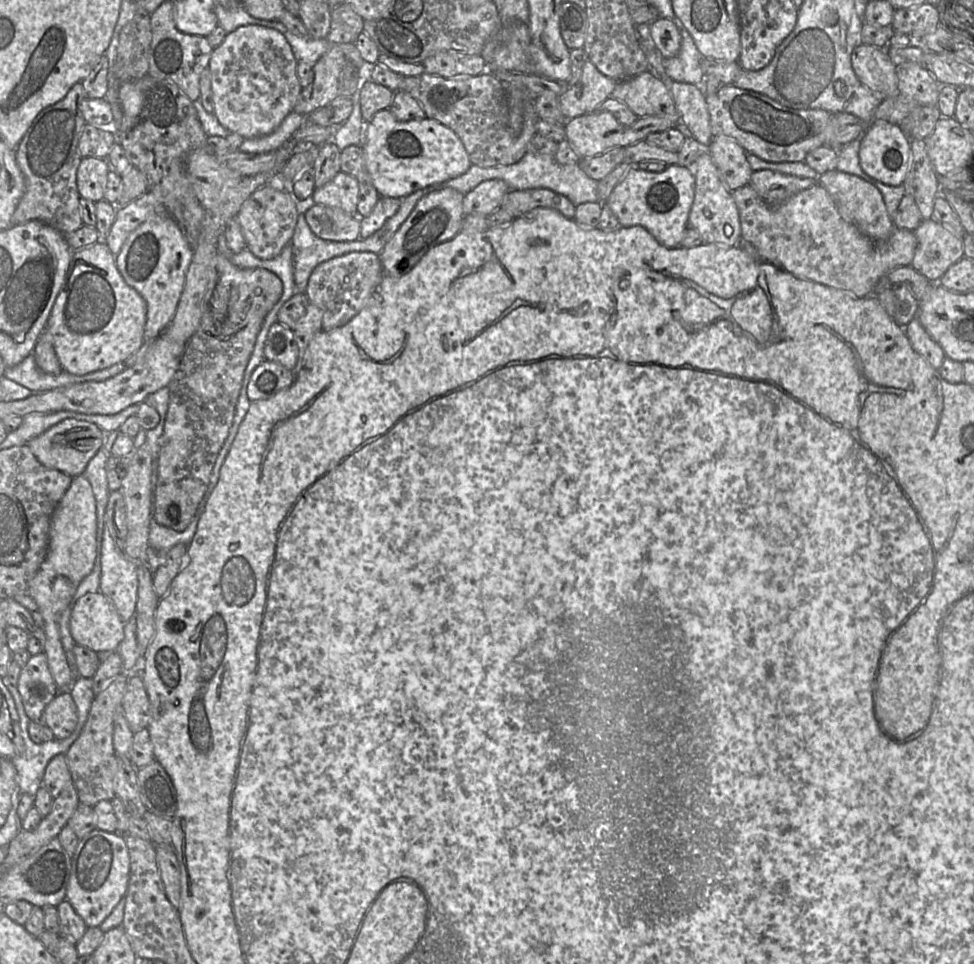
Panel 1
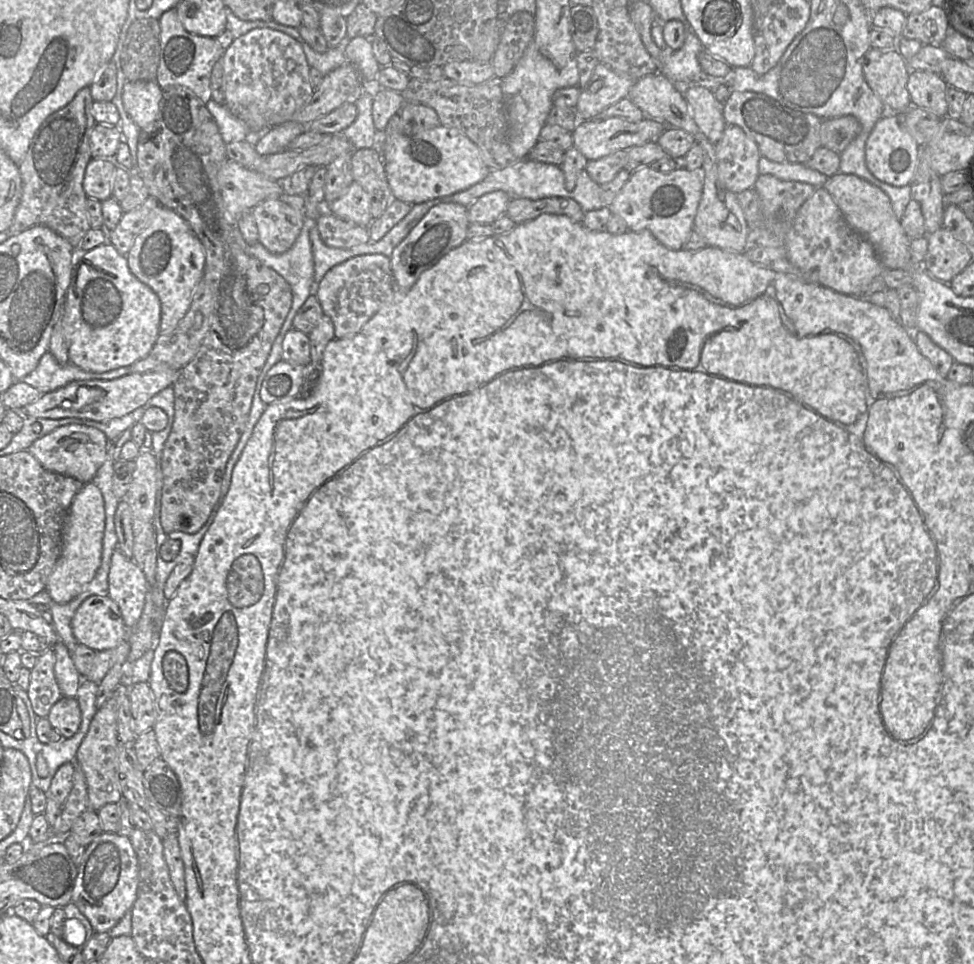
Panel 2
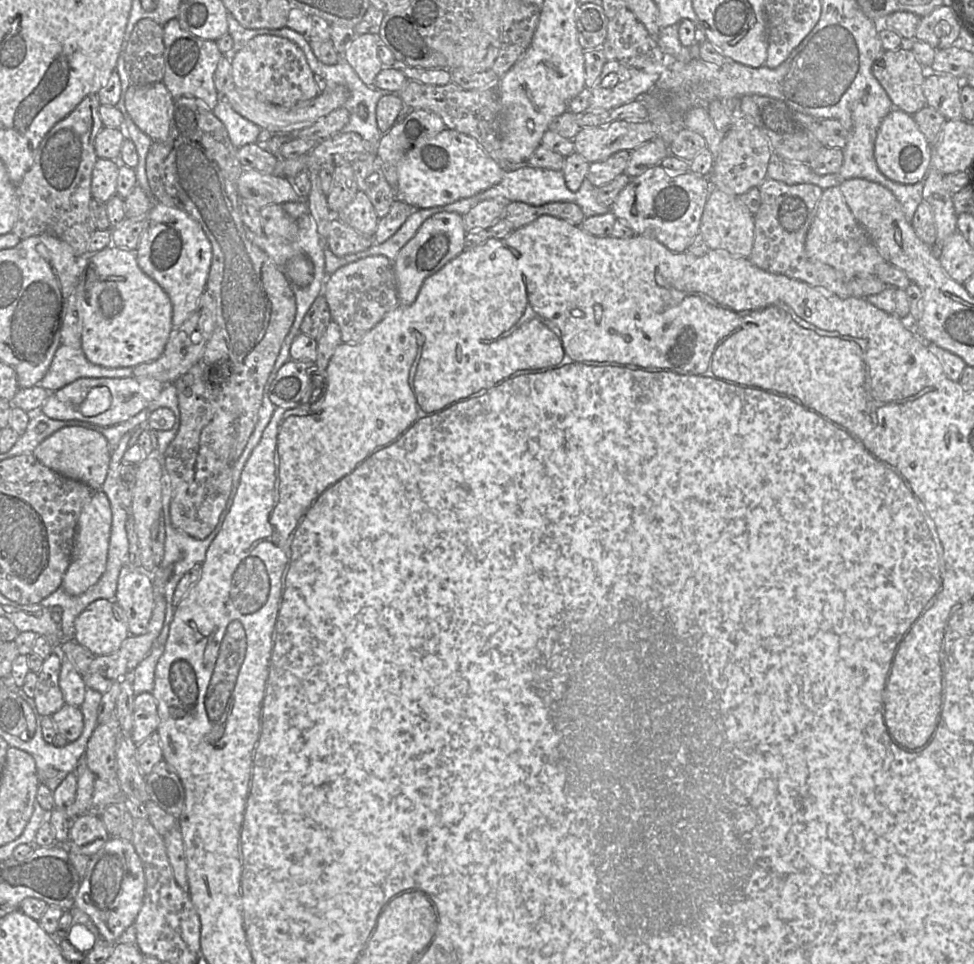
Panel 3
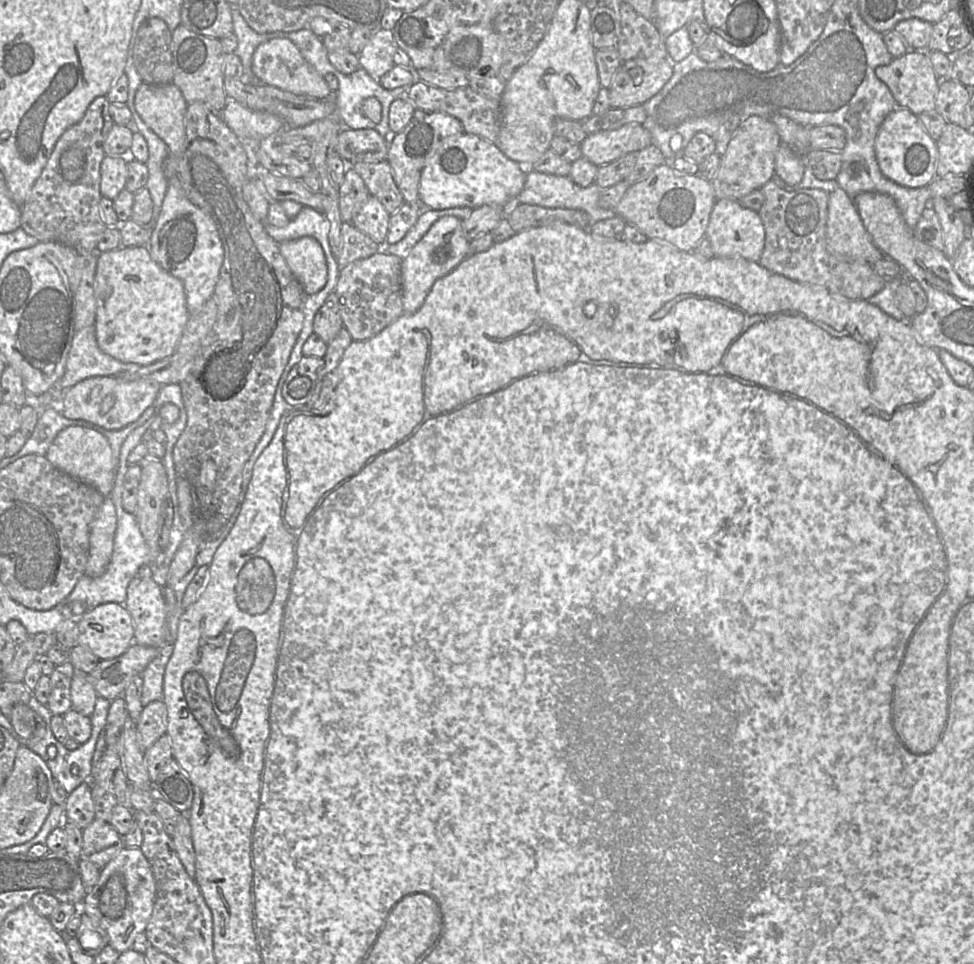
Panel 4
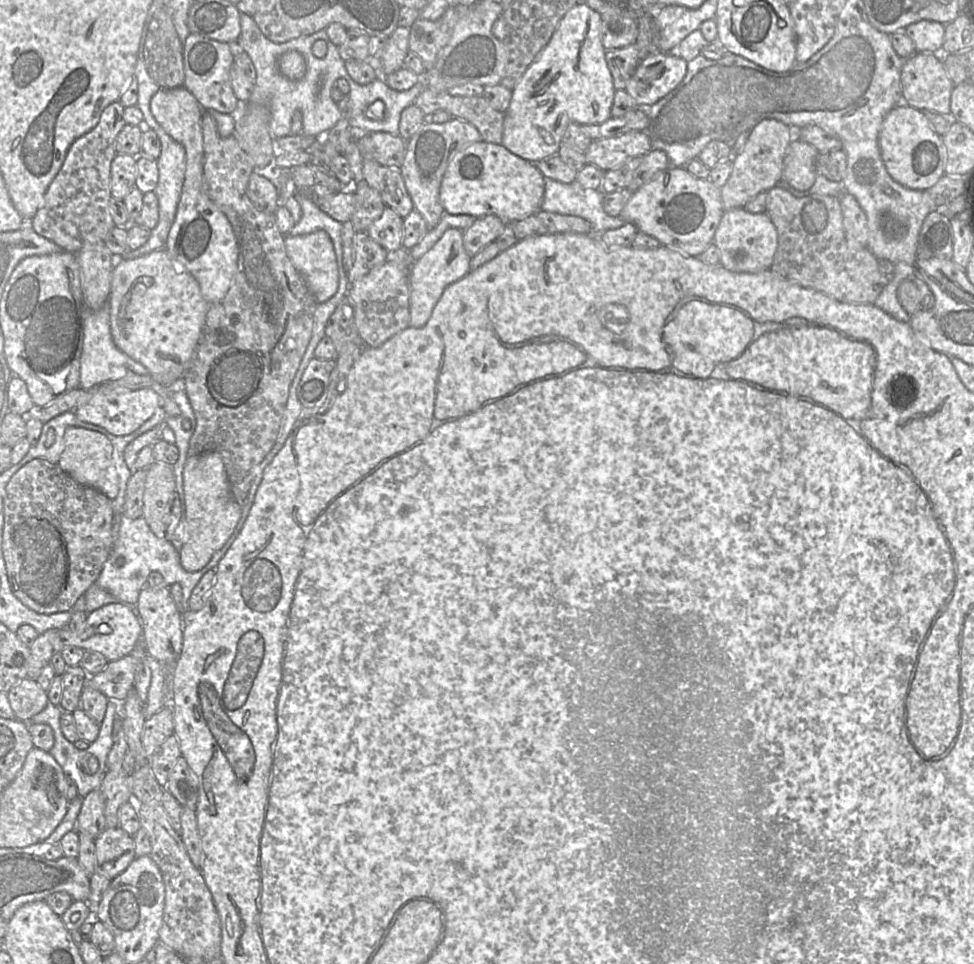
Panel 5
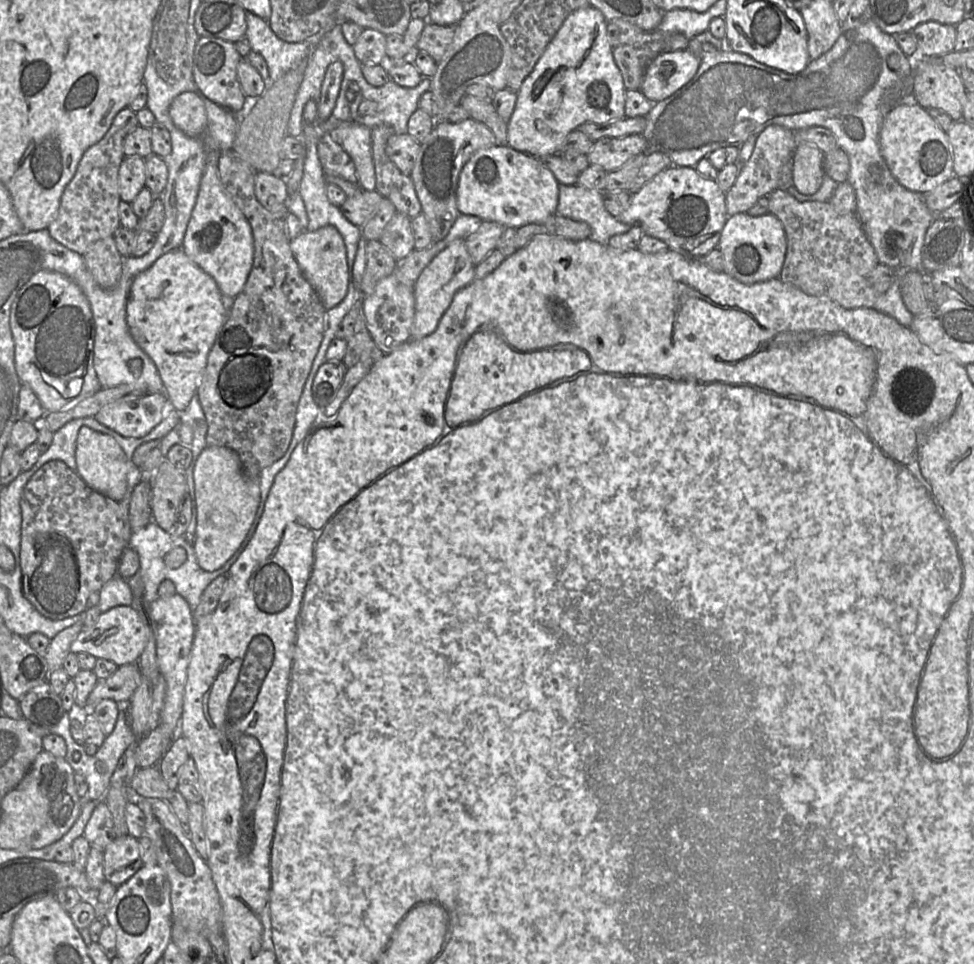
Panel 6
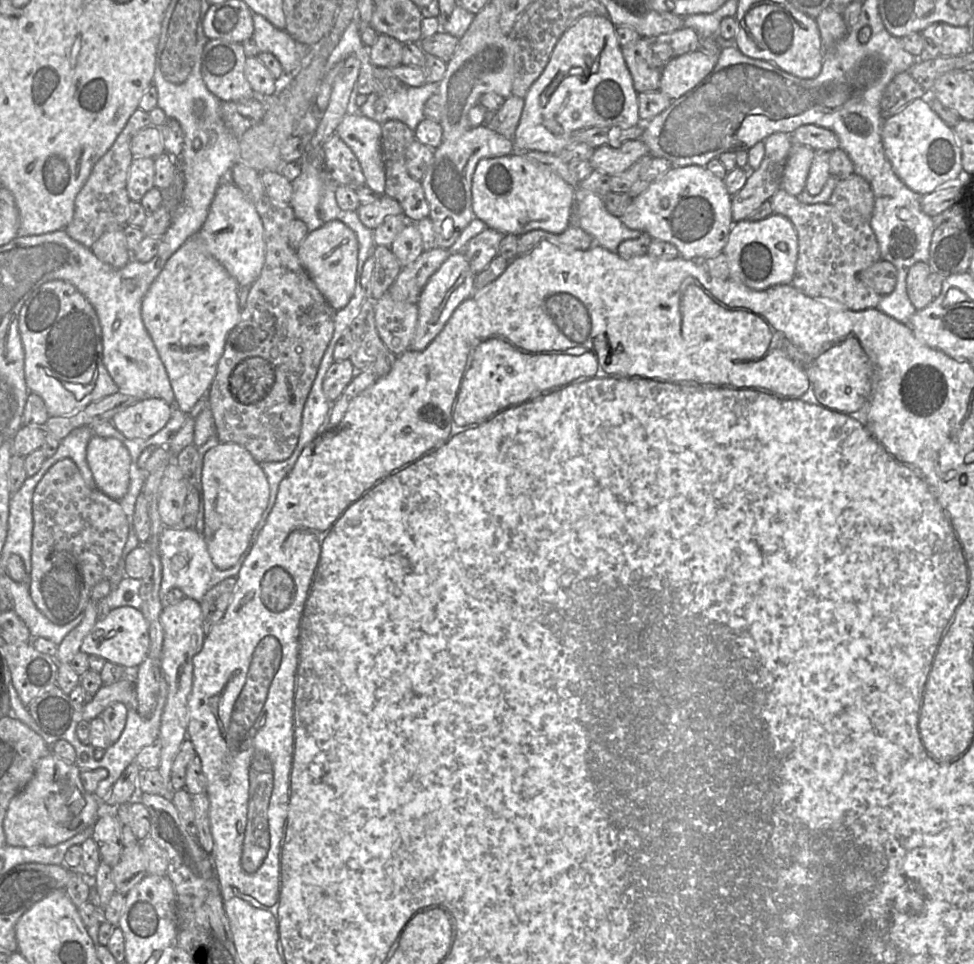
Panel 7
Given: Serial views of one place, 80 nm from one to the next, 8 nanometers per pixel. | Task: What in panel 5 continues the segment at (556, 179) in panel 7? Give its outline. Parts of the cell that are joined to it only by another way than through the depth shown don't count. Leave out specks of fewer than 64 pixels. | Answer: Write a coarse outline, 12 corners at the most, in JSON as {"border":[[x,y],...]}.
{"border":[[471,143],[440,187],[447,213],[507,223],[541,210],[544,176],[502,144]]}

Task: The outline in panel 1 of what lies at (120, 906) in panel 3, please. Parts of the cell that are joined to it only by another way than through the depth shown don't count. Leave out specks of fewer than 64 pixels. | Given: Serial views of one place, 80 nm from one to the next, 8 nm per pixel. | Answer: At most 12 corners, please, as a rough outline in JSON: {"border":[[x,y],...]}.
{"border":[[125,836],[78,840],[66,900],[99,927],[127,892]]}

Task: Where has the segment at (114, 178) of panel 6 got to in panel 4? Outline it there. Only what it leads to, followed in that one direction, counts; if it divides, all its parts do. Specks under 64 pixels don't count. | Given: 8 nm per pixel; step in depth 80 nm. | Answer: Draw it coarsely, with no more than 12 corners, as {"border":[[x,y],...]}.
{"border":[[105,96],[61,135],[21,229],[98,252]]}

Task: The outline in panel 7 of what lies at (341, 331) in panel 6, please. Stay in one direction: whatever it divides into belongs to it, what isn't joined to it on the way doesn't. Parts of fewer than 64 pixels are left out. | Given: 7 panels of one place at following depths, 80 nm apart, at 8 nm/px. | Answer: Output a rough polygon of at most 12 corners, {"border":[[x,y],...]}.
{"border":[[366,300],[342,338],[355,371],[386,376],[397,356],[381,340]]}

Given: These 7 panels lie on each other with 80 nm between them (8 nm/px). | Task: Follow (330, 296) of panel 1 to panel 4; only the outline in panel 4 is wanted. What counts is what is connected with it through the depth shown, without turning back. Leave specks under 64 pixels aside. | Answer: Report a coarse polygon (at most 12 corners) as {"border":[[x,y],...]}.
{"border":[[380,251],[339,271],[344,328],[368,340],[400,318],[402,259]]}

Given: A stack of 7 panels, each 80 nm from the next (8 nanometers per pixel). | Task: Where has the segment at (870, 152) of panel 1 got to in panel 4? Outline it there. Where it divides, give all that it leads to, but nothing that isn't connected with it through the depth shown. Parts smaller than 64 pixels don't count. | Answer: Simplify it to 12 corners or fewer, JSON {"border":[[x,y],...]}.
{"border":[[906,107],[875,139],[882,174],[904,187],[936,177],[936,141]]}

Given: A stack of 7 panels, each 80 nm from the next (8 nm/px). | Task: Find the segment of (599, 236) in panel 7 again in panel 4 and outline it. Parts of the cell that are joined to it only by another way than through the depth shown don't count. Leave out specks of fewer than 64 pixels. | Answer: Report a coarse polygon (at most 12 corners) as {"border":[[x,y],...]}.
{"border":[[527,169],[512,204],[578,209],[591,222],[616,216],[596,184]]}

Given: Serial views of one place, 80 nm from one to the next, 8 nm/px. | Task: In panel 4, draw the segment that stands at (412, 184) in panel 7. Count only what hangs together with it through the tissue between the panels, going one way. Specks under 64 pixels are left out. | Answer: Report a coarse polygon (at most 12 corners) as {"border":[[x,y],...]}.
{"border":[[387,161],[352,166],[390,215],[405,203]]}

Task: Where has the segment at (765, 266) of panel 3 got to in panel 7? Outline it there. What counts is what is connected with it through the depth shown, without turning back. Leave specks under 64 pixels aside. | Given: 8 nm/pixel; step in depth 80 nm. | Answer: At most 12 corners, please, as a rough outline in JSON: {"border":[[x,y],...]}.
{"border":[[778,189],[798,237],[791,285],[849,310],[877,308],[860,281],[881,259],[869,223]]}

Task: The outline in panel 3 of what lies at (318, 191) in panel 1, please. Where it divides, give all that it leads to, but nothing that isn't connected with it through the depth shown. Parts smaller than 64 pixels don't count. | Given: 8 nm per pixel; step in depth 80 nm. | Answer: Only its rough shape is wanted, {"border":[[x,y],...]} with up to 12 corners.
{"border":[[359,190],[335,217],[373,236],[380,218]]}

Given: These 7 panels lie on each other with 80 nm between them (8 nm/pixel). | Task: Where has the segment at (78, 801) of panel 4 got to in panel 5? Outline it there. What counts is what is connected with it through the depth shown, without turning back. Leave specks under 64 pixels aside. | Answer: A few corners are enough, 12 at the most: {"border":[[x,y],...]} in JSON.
{"border":[[99,790],[82,797],[75,831],[94,840],[107,828]]}

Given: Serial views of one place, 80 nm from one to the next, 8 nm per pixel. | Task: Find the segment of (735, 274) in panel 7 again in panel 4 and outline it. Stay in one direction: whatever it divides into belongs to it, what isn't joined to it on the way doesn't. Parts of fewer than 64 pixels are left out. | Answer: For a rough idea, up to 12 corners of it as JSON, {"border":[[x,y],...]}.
{"border":[[718,199],[705,238],[717,257],[758,263],[758,212]]}

